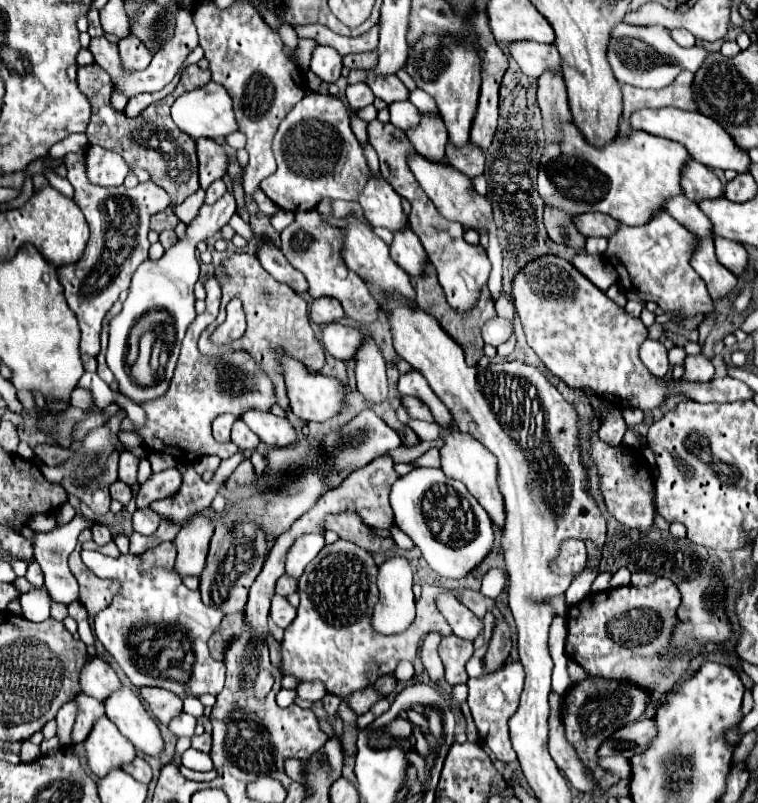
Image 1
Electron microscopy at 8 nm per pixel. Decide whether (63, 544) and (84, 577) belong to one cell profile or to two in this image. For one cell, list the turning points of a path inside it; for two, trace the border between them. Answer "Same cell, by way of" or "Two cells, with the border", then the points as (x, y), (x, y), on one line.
Two cells, with the border (80, 601), (79, 584), (73, 573), (71, 573), (69, 558), (77, 546), (78, 536), (81, 534), (81, 531), (91, 528)

